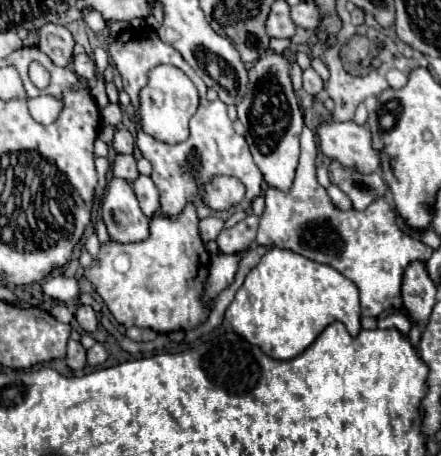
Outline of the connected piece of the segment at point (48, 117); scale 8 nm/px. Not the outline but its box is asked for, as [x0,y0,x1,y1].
[28,96,62,124]

